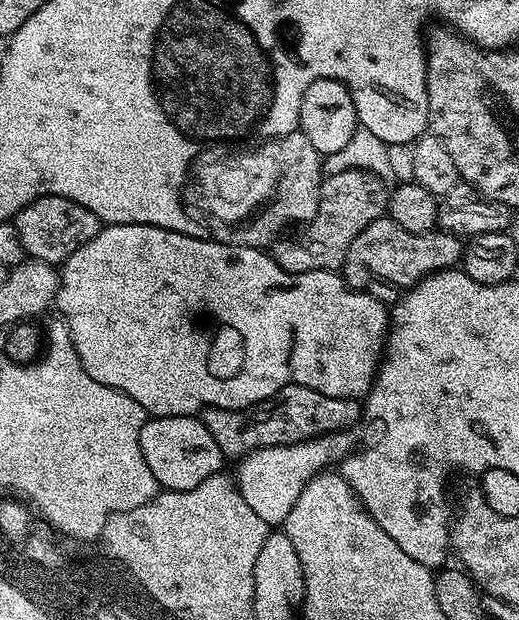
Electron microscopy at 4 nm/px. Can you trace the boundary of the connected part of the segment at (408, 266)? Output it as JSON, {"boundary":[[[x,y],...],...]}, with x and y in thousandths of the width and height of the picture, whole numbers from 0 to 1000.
{"boundary":[[[748,347],[709,360],[671,398],[663,424],[655,435],[661,453],[678,466],[717,476],[726,485],[751,489],[761,484],[763,471],[790,466],[803,453],[813,453],[827,440],[844,440],[850,434],[877,432],[890,418],[892,384],[873,382],[867,376],[830,373],[796,376],[778,373]]]}

